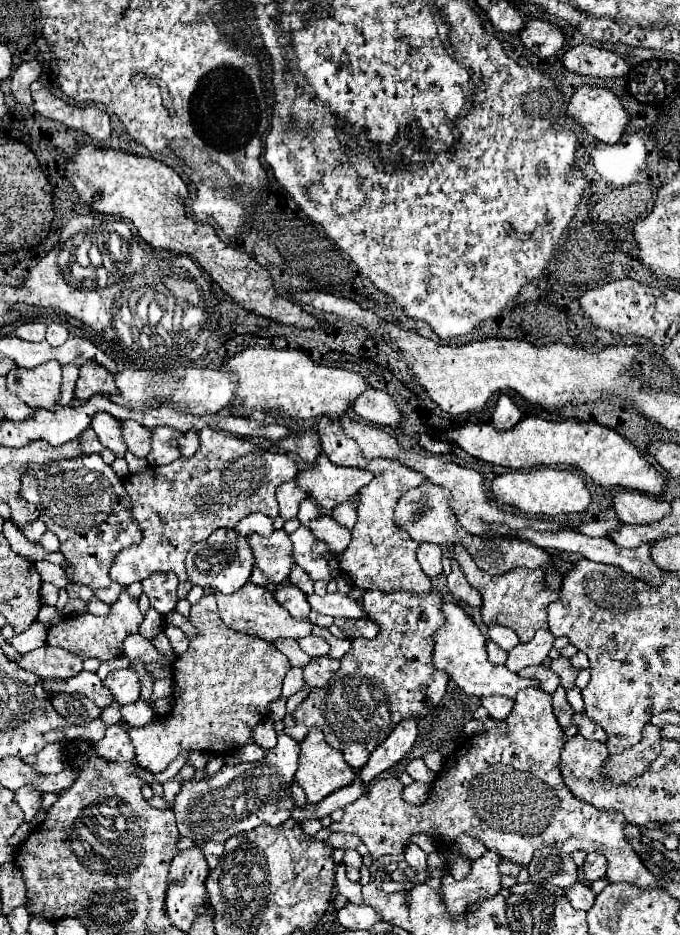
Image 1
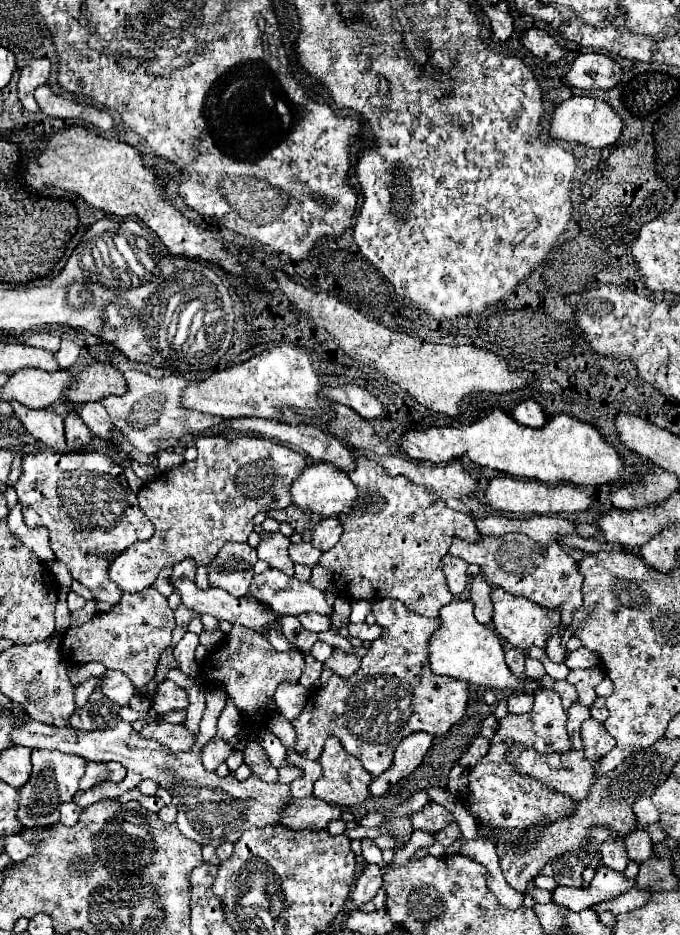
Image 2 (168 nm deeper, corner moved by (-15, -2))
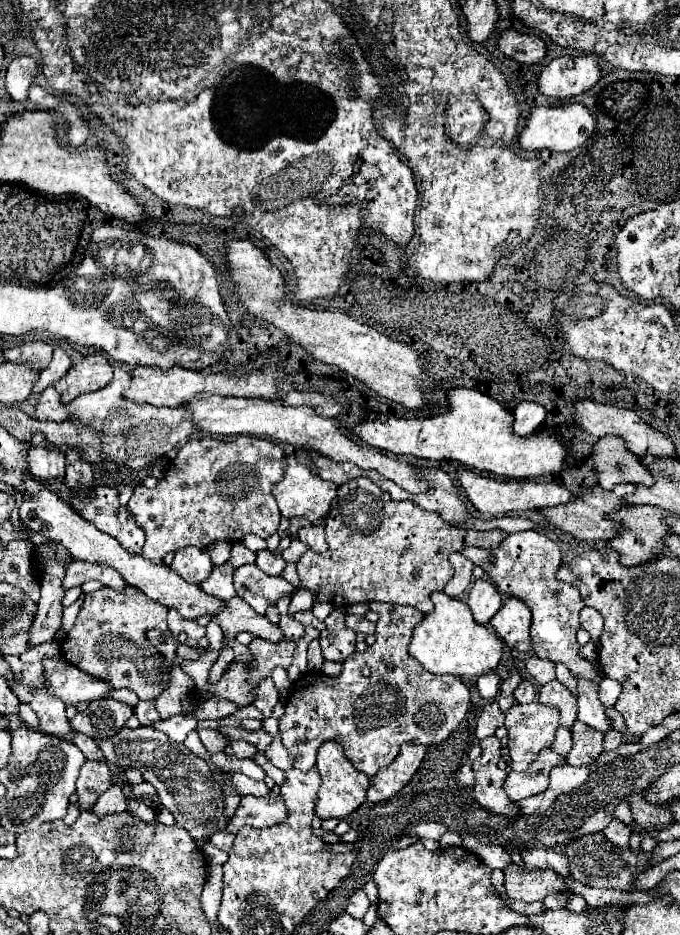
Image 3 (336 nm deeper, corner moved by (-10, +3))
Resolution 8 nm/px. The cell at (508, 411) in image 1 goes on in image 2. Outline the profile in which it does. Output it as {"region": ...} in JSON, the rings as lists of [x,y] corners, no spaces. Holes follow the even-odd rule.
{"region":[[[524,401],[524,403],[520,403],[512,411],[512,417],[520,425],[526,425],[526,427],[542,427],[546,423],[546,415],[544,415],[544,421],[542,421],[542,407],[536,401]]]}

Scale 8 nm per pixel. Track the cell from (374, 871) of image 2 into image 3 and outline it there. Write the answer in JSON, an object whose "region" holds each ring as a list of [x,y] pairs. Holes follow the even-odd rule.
{"region":[[[363,888],[355,890],[353,896],[351,896],[349,902],[347,902],[347,912],[349,912],[351,916],[355,916],[355,918],[363,918],[363,914],[367,912],[367,908],[369,908],[369,898],[367,898],[365,890],[363,890]]]}

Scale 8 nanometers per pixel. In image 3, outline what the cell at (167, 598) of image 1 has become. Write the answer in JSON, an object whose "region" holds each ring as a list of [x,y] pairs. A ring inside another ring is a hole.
{"region":[[[185,546],[175,552],[171,568],[177,574],[181,574],[181,578],[185,578],[187,582],[201,584],[207,578],[207,574],[211,574],[213,562],[211,562],[207,550],[199,550],[195,546]]]}

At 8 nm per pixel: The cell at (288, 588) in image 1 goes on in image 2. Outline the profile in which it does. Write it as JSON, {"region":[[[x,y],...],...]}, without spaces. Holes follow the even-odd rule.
{"region":[[[304,613],[298,617],[302,627],[308,629],[308,631],[314,631],[314,633],[320,633],[320,631],[328,631],[328,623],[330,623],[330,617],[328,615],[314,615],[314,613]]]}

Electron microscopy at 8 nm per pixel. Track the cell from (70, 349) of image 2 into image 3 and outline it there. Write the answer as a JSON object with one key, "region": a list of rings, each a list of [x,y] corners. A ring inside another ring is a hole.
{"region":[[[57,346],[55,352],[53,352],[51,364],[41,372],[41,376],[39,376],[39,380],[37,380],[37,386],[35,386],[33,394],[41,394],[47,386],[53,386],[53,382],[59,380],[61,376],[65,376],[69,368],[71,368],[71,358],[69,358],[69,354],[67,354],[61,346]]]}

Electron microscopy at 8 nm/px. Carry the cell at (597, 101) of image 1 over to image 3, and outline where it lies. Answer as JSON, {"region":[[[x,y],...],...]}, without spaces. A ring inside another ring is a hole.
{"region":[[[571,102],[559,106],[537,106],[529,114],[529,122],[519,136],[519,146],[523,150],[541,150],[549,148],[555,152],[567,152],[579,148],[595,132],[595,116],[587,110],[585,104]]]}

